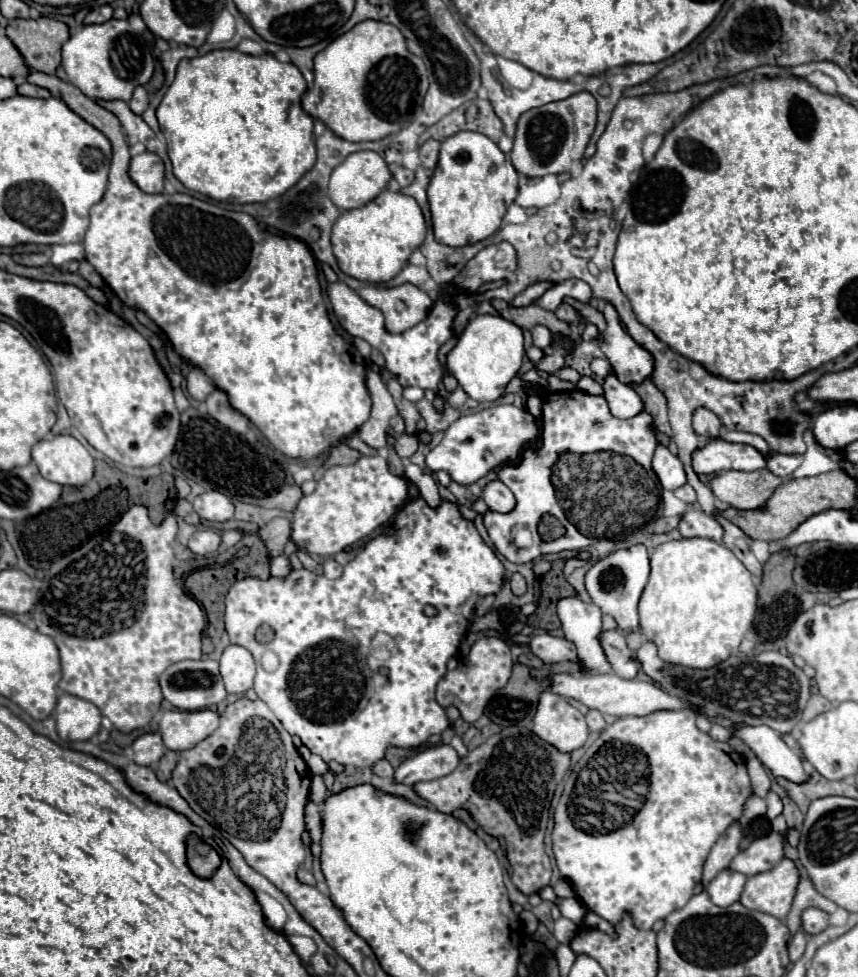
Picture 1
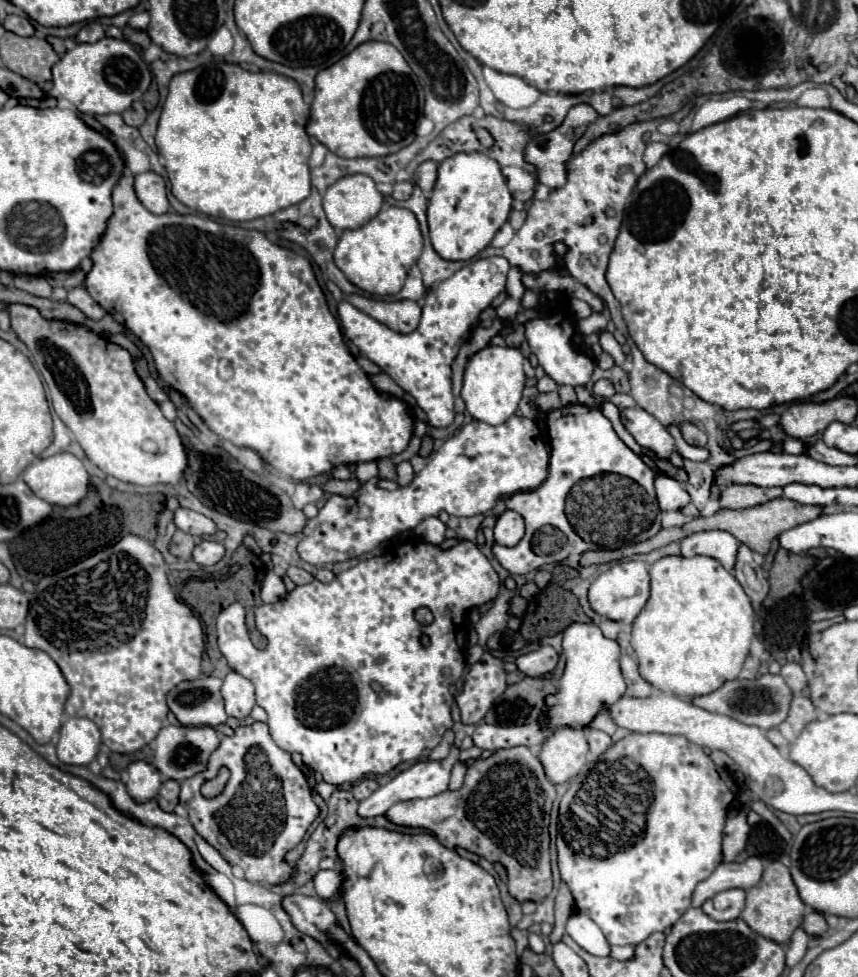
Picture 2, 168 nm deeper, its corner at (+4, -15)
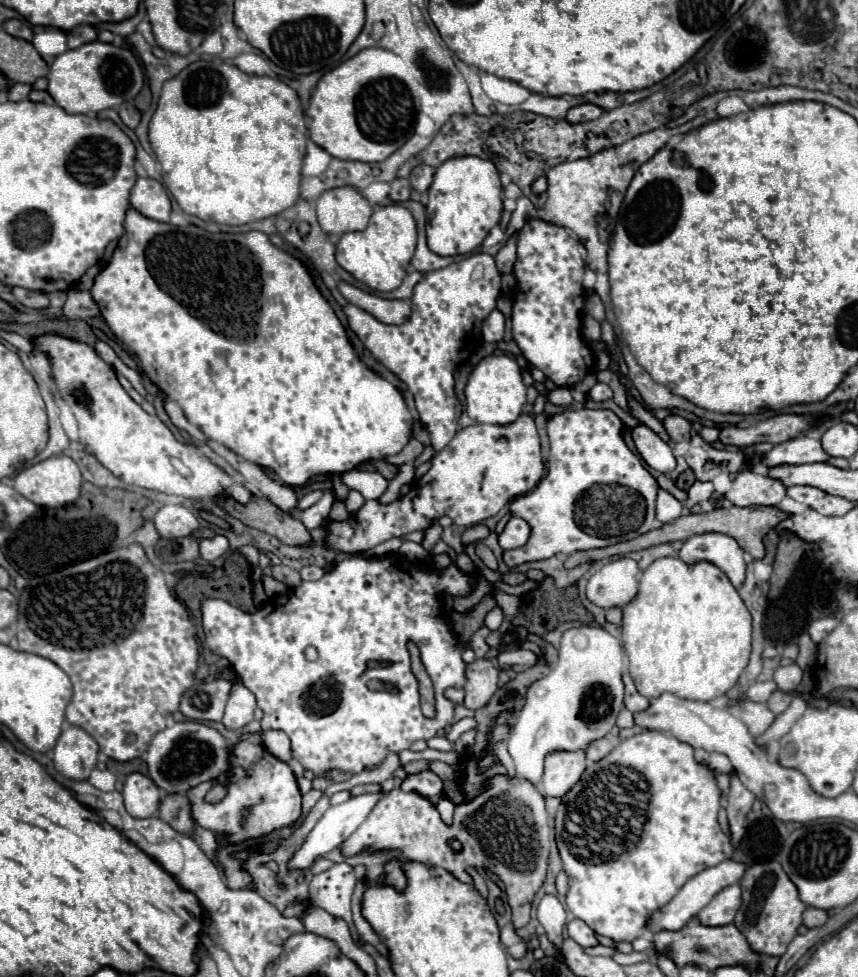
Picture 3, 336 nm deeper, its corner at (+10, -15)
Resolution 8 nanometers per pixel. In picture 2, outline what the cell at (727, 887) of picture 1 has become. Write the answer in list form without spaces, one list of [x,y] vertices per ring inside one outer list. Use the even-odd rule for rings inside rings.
[[[740,888],[724,890],[724,892],[716,894],[714,898],[710,898],[708,902],[704,902],[702,910],[716,922],[736,920],[744,908],[744,898],[746,898],[746,894]]]

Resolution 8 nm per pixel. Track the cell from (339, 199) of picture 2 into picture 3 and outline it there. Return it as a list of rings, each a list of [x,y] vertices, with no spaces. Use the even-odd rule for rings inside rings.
[[[354,186],[326,190],[316,202],[318,224],[328,234],[364,230],[372,216],[370,202]]]

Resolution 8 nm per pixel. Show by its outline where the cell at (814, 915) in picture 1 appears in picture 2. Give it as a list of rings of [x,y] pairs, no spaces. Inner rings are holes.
[[[810,912],[810,914],[806,914],[806,916],[804,916],[802,928],[804,928],[812,938],[820,938],[820,936],[824,936],[824,934],[826,934],[828,924],[826,924],[824,914],[820,914],[820,912]]]

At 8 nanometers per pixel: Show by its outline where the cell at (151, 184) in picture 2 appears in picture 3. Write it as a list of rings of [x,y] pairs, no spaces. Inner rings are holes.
[[[138,178],[132,192],[130,192],[130,204],[140,214],[158,220],[168,222],[170,218],[170,198],[164,190],[164,186],[154,178]]]

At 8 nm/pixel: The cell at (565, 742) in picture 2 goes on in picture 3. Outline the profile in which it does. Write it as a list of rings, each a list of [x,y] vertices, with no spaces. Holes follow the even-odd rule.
[[[556,750],[546,756],[544,776],[538,784],[538,790],[544,796],[564,796],[582,776],[586,768],[584,750]]]

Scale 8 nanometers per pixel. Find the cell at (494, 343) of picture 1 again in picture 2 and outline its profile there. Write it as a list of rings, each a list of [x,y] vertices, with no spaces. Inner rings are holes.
[[[488,346],[470,358],[464,372],[462,398],[466,402],[466,410],[476,420],[484,420],[496,426],[516,414],[518,402],[522,398],[522,390],[526,384],[522,362],[524,362],[524,356],[518,348],[500,348],[500,346]]]

